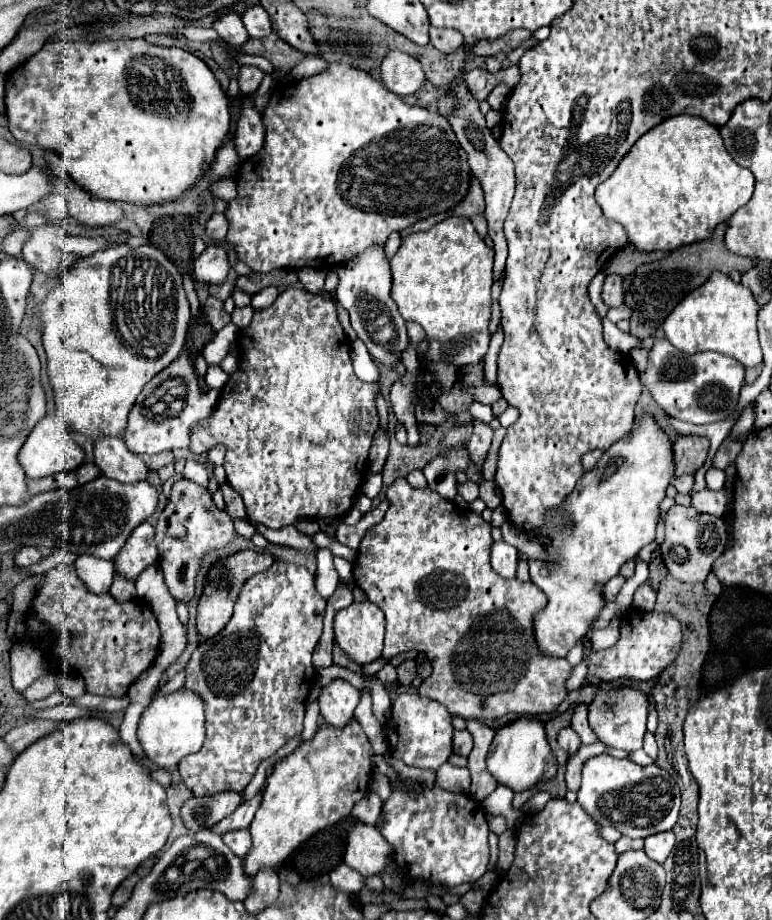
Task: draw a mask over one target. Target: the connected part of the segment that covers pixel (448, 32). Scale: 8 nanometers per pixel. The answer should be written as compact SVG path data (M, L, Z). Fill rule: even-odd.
M430 26L429 38L431 45L443 53L451 53L457 51L465 41L461 37L461 33L457 33L453 28L437 28Z

